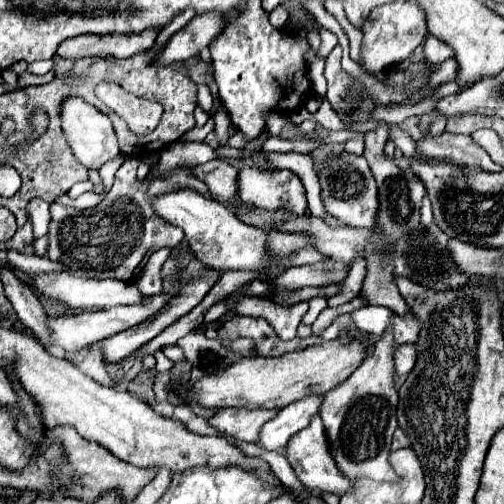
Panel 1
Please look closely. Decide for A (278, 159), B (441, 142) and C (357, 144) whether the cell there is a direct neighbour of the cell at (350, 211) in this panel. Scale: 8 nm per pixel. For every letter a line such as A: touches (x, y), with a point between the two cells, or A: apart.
A: touches (323, 203)
B: apart
C: touches (351, 152)

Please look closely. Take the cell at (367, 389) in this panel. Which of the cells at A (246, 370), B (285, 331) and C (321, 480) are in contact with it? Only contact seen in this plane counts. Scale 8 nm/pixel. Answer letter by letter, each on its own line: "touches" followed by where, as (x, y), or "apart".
A: touches (346, 378)
B: apart
C: touches (330, 450)

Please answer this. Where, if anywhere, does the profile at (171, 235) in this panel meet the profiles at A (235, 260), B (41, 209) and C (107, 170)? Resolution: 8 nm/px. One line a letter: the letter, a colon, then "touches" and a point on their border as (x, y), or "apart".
A: touches (165, 220)
B: touches (50, 219)
C: touches (115, 176)

